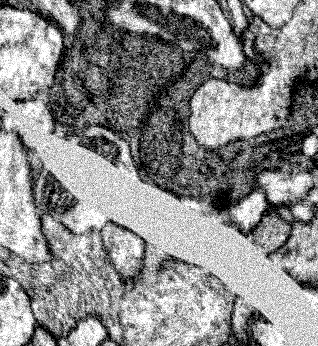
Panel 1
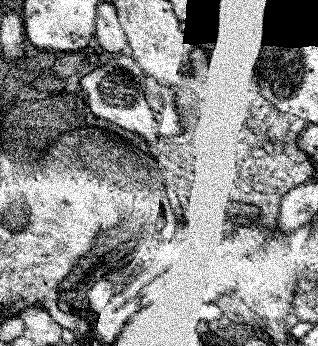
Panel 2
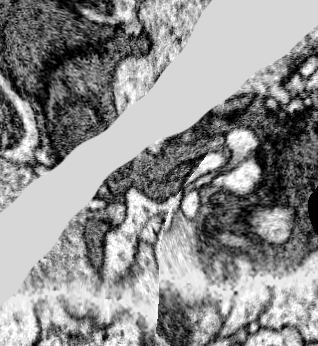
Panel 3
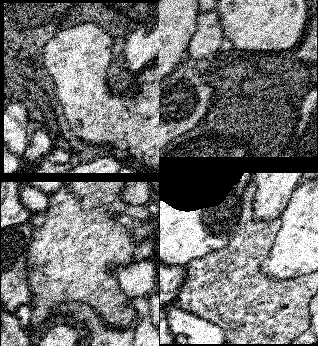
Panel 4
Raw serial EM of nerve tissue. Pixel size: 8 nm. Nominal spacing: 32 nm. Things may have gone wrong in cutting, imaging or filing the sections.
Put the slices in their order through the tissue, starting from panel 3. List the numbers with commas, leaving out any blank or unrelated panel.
3, 2, 4, 1

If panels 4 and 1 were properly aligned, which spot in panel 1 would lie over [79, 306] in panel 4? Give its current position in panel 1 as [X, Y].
[236, 308]

